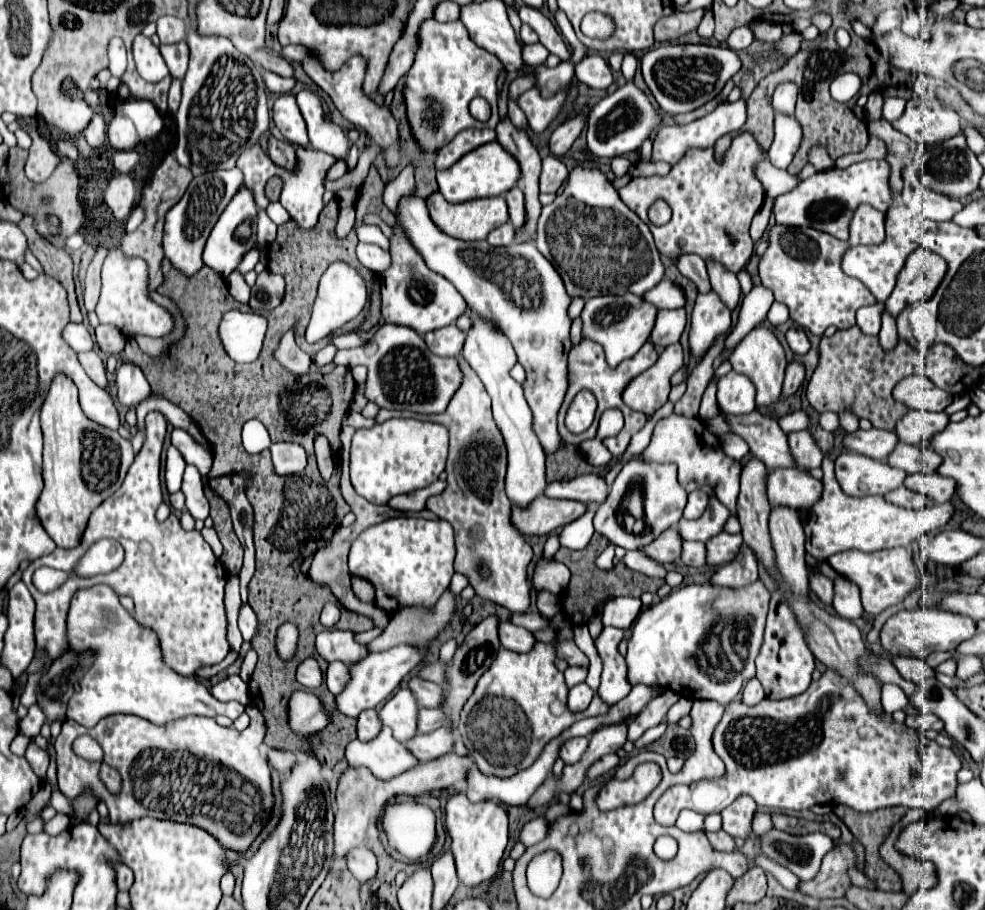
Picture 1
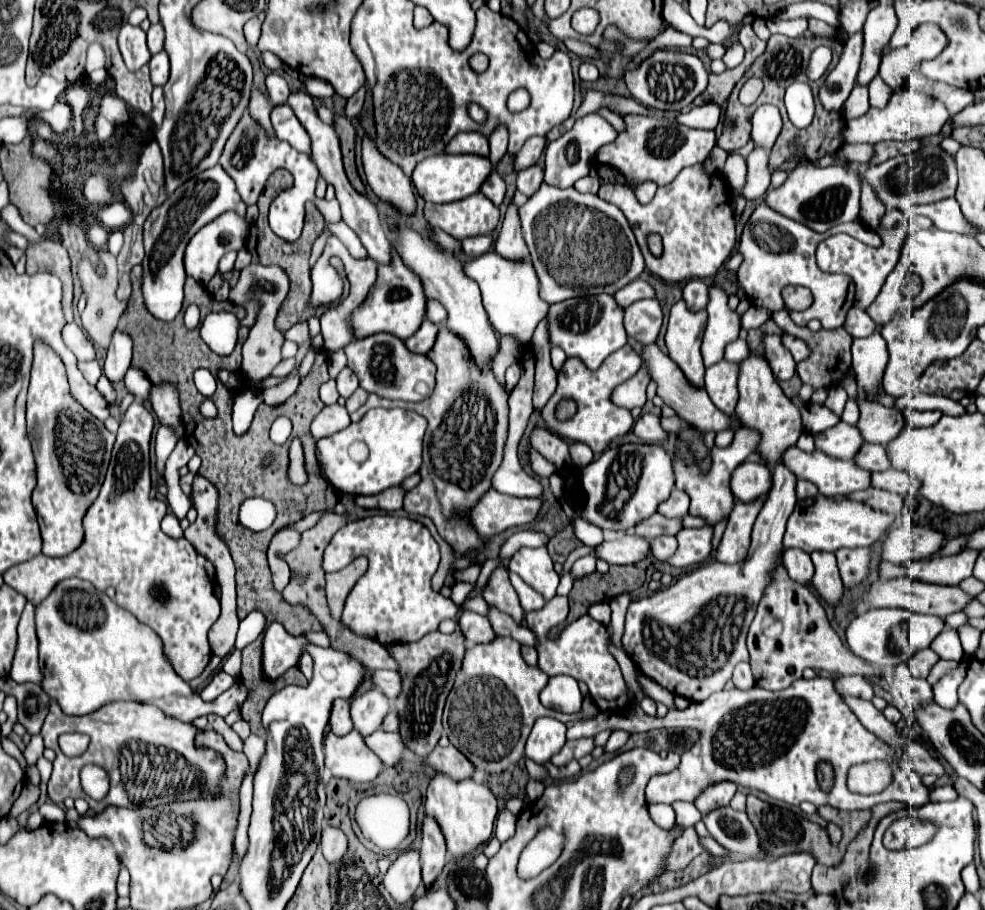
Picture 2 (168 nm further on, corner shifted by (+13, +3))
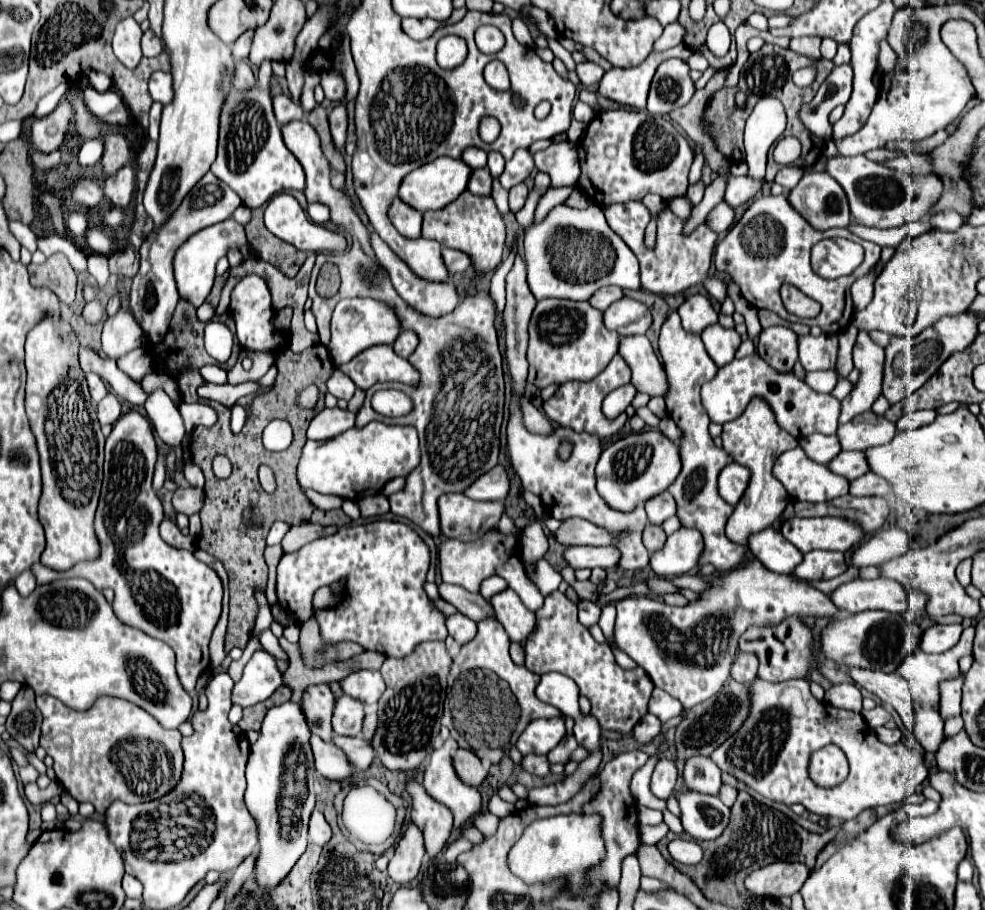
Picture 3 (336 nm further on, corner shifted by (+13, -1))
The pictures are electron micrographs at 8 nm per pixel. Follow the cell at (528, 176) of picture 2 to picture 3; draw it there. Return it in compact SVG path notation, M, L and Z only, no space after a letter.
M517 184L515 188L509 190L509 208L513 214L519 212L519 208L523 208L525 200L527 200L527 186L525 184Z

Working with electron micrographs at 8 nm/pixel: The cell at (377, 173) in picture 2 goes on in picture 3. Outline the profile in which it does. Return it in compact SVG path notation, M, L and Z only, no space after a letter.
M399 198L393 200L393 204L389 208L389 218L391 218L393 226L399 230L399 234L403 234L405 238L415 240L415 238L421 236L421 220L423 220L423 214L417 212L415 208L407 206Z

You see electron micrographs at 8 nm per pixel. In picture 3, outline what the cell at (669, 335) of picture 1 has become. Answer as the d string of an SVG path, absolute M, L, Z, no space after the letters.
M623 298L603 310L603 324L609 330L615 330L619 336L645 334L651 326L651 312L643 302Z

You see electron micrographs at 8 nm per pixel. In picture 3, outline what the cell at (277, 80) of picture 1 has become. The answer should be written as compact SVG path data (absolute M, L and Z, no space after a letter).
M281 94L281 96L275 96L273 98L273 108L275 108L275 116L277 116L277 122L283 126L291 120L301 120L303 118L303 108L299 104L295 104L289 96Z

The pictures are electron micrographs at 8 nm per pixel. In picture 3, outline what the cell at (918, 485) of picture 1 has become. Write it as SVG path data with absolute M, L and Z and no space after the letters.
M867 472L851 480L851 488L849 488L851 496L885 496L889 492L891 492L889 484L883 478L875 476L873 472Z

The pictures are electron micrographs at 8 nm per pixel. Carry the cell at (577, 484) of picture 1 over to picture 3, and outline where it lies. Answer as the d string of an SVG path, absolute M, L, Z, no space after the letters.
M495 466L491 468L491 472L479 476L479 480L475 480L475 484L471 484L471 488L467 488L467 492L463 494L473 500L505 500L507 492L509 492L507 470L503 466Z

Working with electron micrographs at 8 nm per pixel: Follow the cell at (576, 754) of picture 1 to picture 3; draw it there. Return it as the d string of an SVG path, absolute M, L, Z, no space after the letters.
M539 718L531 720L531 724L523 730L515 746L521 754L547 754L561 742L563 736L565 736L563 718Z

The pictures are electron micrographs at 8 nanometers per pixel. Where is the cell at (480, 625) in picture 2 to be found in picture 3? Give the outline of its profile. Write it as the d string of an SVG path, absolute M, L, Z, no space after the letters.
M451 614L445 618L445 624L447 624L447 630L449 630L449 636L453 636L453 640L457 644L467 644L469 640L475 638L475 632L477 632L477 624L463 616L463 614Z

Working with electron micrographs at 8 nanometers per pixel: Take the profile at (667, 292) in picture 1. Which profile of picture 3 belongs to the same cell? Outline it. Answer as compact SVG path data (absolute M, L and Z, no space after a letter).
M607 286L607 288L601 288L599 292L595 292L595 296L591 296L591 306L597 308L597 310L605 310L611 302L623 298L623 290L621 288L615 288L615 286Z

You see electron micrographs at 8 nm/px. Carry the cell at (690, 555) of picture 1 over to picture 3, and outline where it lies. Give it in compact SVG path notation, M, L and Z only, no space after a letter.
M647 524L645 530L643 530L643 544L649 552L657 552L659 548L663 548L667 540L667 534L663 532L661 526L653 526L653 524Z

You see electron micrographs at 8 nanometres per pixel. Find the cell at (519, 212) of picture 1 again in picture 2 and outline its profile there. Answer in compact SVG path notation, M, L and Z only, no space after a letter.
M493 172L493 174L485 180L485 184L481 186L481 192L483 192L495 206L501 206L503 200L505 200L505 182L503 182L503 178L501 178L497 172Z

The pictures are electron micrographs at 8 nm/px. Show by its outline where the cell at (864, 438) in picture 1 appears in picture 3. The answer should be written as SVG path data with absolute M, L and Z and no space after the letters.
M811 434L807 438L801 438L799 446L817 464L829 464L841 450L837 436L825 436L825 434Z

